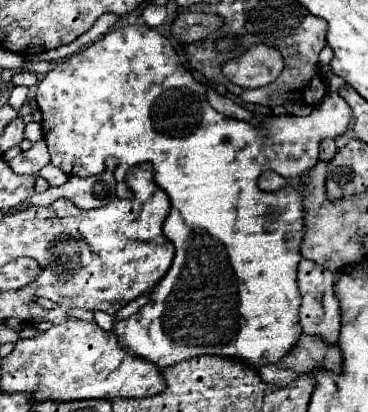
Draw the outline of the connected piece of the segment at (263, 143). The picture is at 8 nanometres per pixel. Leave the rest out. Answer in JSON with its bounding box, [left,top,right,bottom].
[35,25,351,367]

